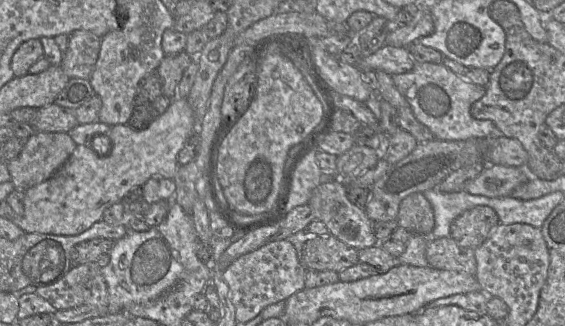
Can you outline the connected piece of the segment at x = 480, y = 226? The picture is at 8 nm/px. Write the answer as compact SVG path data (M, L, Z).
M478 205L465 210L450 225L450 236L465 248L476 249L500 224L498 215L489 206Z

